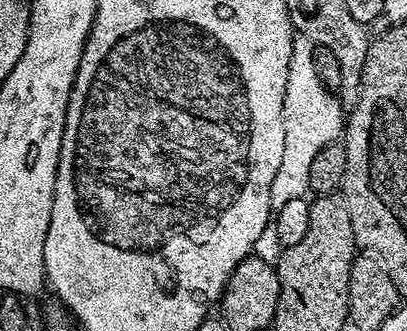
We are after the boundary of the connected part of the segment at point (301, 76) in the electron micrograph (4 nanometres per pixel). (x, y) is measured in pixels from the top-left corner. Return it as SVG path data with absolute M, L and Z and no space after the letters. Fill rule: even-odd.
M296 33L291 43L289 60L289 80L285 84L285 104L283 105L283 127L285 128L285 148L277 176L273 176L271 208L277 211L288 200L307 198L309 194L309 168L317 157L317 152L331 142L340 141L345 130L345 107L319 75L315 63L317 47L304 34Z

